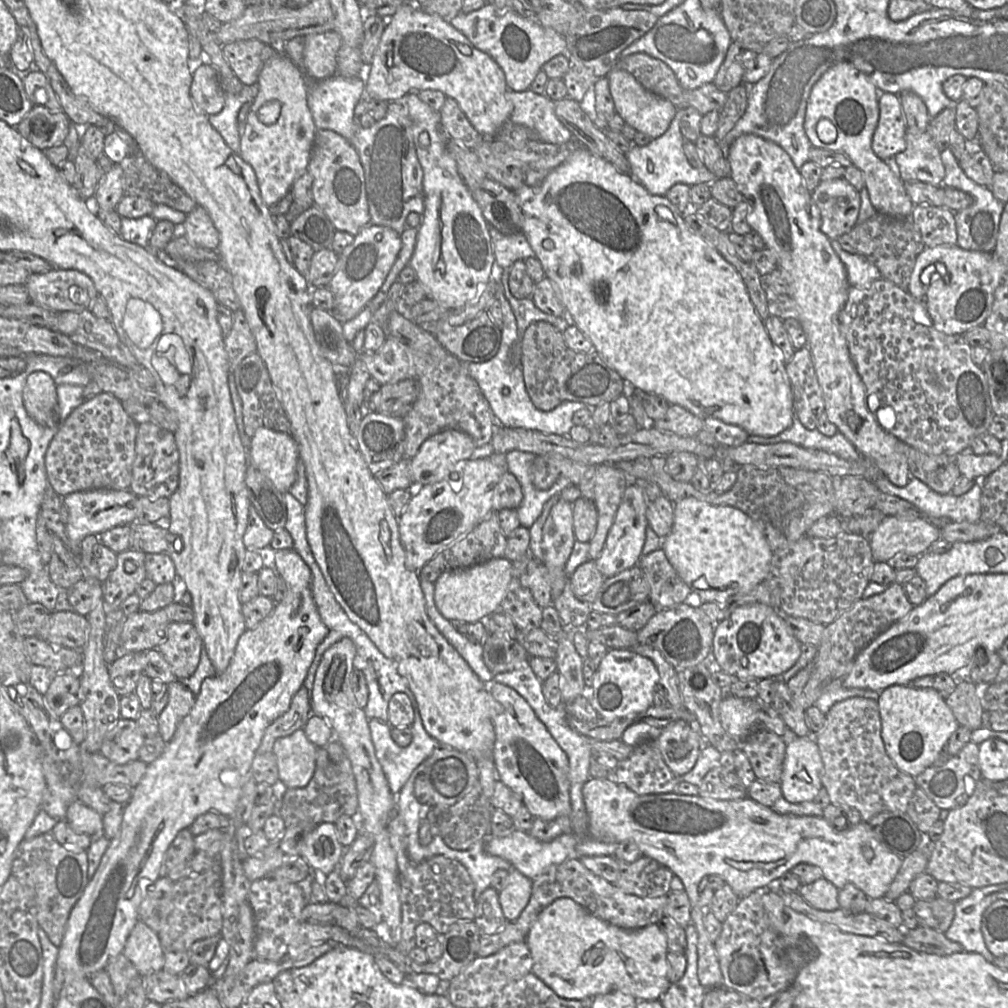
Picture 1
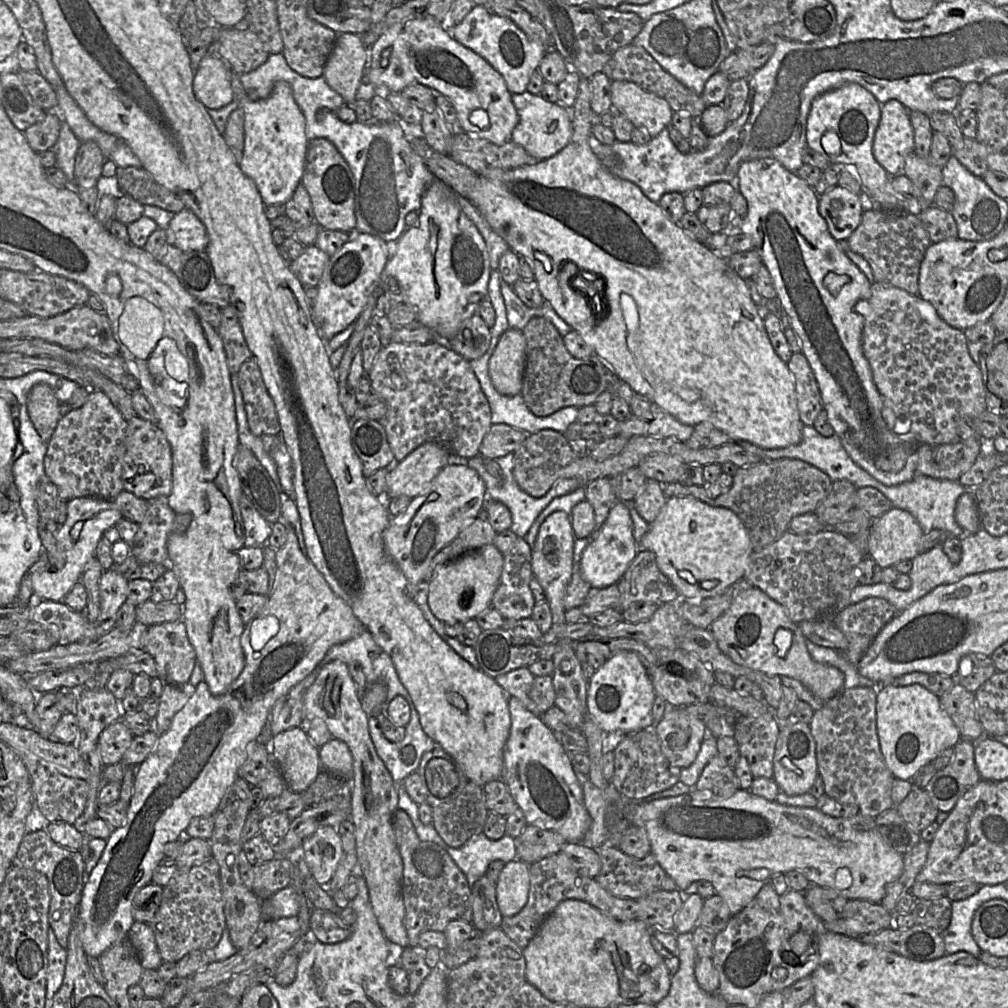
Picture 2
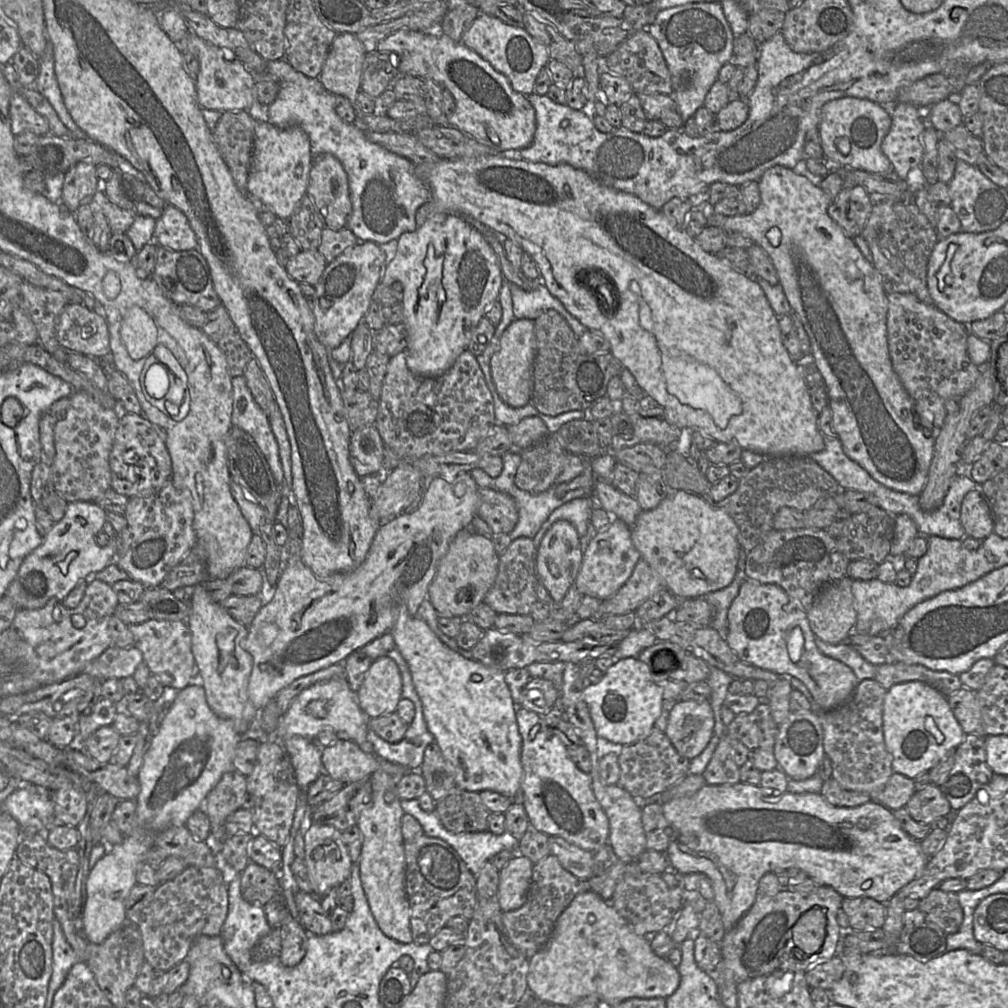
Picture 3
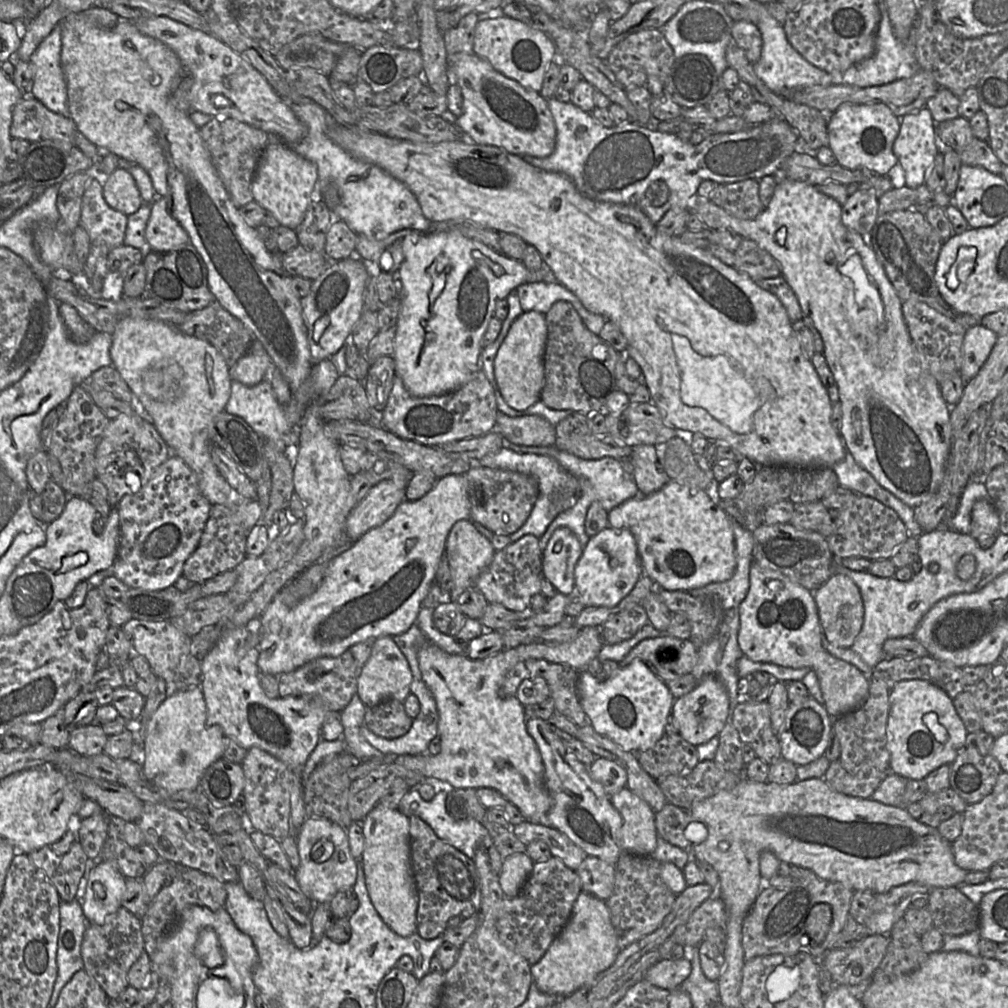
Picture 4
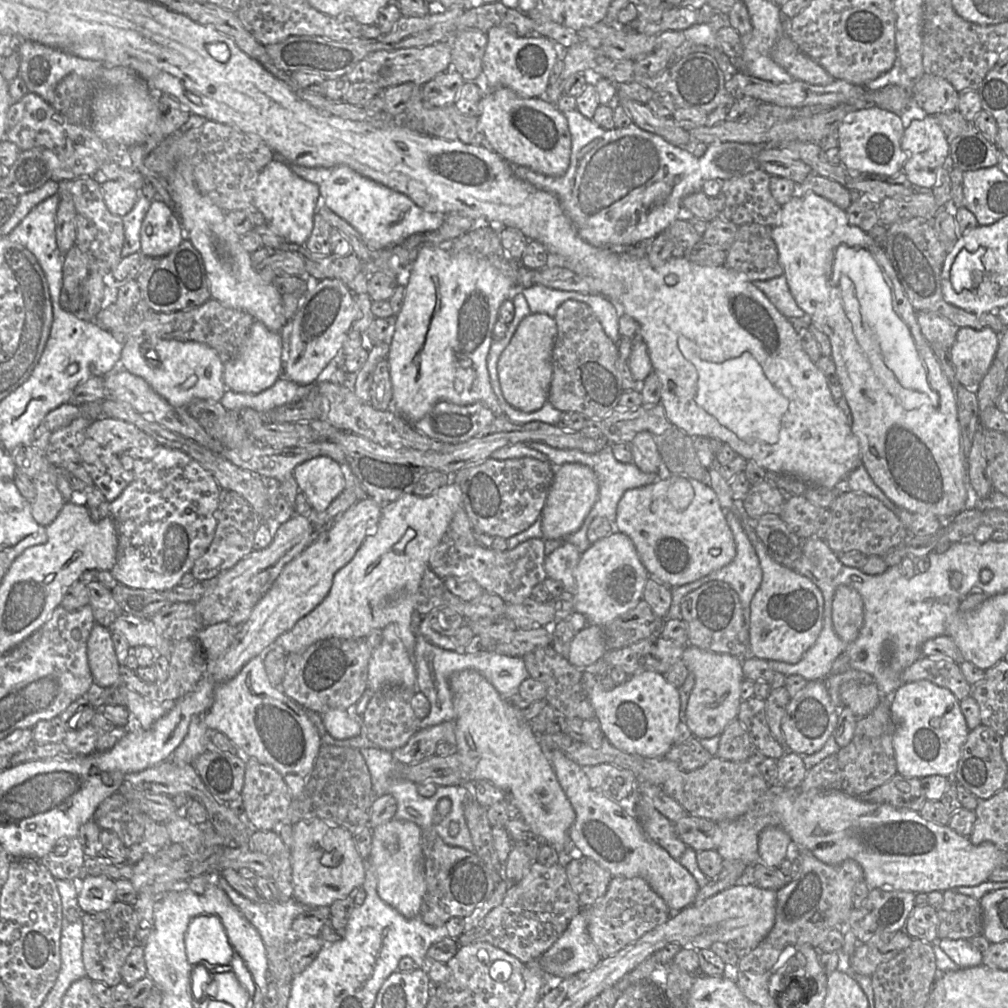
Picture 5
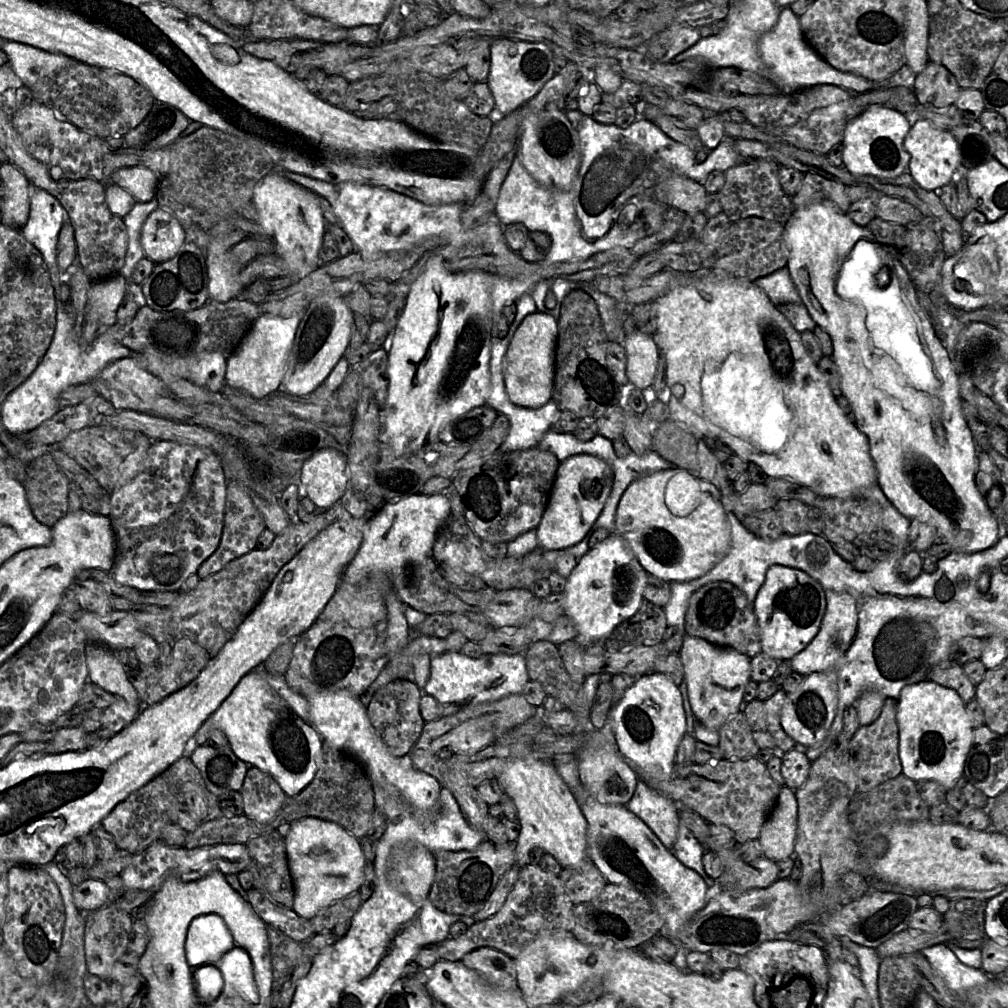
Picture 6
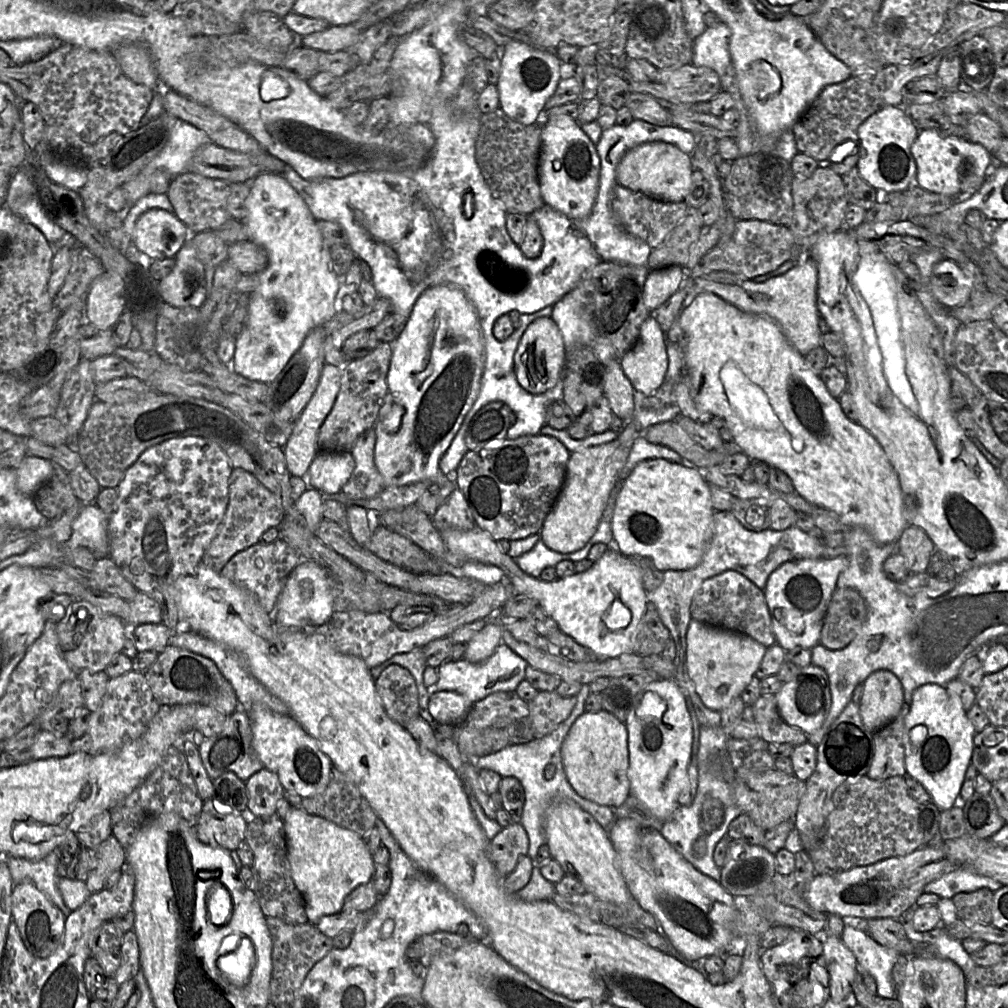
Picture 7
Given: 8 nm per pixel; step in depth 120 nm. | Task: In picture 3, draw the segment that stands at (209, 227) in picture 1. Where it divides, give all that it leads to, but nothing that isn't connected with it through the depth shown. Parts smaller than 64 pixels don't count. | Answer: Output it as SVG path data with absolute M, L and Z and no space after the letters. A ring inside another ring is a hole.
M168 204L156 220L153 242L172 251L186 251L198 247L196 235L187 217Z

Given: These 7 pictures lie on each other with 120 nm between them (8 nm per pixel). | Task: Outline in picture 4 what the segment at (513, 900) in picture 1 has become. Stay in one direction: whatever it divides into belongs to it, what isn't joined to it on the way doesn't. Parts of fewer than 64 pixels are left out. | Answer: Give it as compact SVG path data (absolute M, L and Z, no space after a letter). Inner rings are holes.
M526 853L508 856L499 873L499 884L505 897L516 897L533 870L534 862Z

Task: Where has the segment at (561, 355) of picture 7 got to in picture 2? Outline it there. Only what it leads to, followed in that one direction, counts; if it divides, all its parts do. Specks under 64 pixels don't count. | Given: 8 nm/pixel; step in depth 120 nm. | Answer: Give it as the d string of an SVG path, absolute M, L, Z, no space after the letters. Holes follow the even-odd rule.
M510 328L501 336L489 361L489 375L502 395L521 394L527 363L526 338L522 330Z

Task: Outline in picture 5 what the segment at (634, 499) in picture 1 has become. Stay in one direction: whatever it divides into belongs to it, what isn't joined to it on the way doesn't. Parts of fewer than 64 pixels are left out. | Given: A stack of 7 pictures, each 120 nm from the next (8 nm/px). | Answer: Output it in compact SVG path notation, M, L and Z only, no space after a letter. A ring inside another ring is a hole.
M618 531L592 543L581 554L574 570L574 578L575 611L585 615L589 624L605 627L619 615L635 608L642 600L649 573L631 539Z

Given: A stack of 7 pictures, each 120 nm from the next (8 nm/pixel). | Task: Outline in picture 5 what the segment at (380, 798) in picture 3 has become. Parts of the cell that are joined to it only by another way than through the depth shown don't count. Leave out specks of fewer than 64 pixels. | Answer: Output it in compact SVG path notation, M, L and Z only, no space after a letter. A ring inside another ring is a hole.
M391 819L373 828L371 833L368 858L375 869L379 897L406 919L418 917L426 891L422 829L414 822Z

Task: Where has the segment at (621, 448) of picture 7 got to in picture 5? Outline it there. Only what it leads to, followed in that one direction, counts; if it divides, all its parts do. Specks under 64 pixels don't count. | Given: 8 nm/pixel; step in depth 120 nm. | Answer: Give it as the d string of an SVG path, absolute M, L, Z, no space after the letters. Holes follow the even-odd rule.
M565 463L555 468L542 512L543 539L559 539L576 532L592 510L598 495L598 479L590 467L579 463Z

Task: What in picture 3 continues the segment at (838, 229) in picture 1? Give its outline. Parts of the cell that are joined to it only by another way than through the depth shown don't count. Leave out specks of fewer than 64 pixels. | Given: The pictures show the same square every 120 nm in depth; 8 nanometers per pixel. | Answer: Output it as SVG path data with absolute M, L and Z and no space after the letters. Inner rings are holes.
M860 185L842 188L832 199L828 215L850 238L860 236L874 203L870 194Z

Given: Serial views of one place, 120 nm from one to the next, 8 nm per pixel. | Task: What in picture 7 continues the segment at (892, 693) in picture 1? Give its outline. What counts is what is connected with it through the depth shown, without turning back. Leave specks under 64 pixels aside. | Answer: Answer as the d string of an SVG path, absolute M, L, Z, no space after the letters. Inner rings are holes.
M925 684L915 689L910 711L904 720L906 775L915 778L926 788L931 801L941 811L960 804L959 793L971 763L975 734L966 711L945 687Z

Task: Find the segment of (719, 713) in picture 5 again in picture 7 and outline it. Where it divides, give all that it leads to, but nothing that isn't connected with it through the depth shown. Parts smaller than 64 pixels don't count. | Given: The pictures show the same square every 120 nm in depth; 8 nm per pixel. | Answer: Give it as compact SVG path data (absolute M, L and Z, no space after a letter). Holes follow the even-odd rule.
M692 619L687 631L688 674L703 704L720 712L741 696L759 668L767 648L753 638Z

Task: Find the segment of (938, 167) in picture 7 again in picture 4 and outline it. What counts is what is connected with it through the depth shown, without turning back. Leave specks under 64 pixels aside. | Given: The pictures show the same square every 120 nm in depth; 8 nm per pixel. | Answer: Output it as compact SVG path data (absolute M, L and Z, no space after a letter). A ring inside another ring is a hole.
M926 108L912 110L900 118L900 130L893 144L893 152L905 173L905 184L916 188L925 179L940 152L936 123Z

